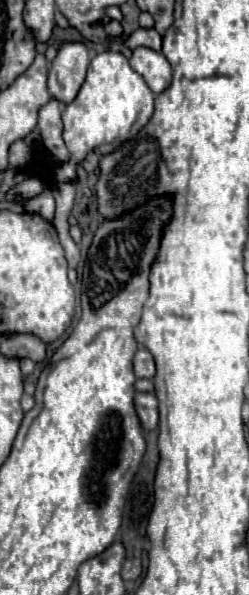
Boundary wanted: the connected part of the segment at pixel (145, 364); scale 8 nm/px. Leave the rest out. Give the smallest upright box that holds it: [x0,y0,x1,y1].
[134,346,156,378]

